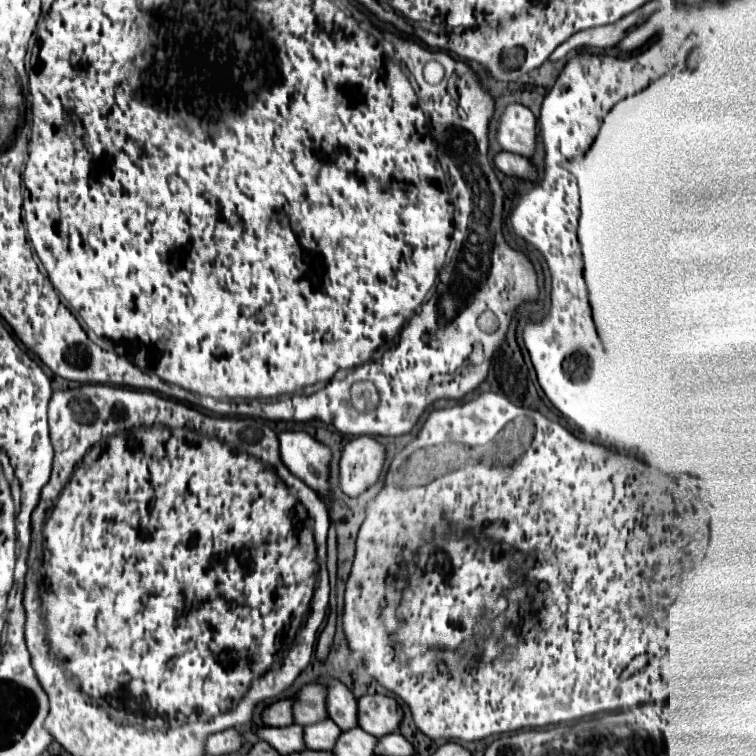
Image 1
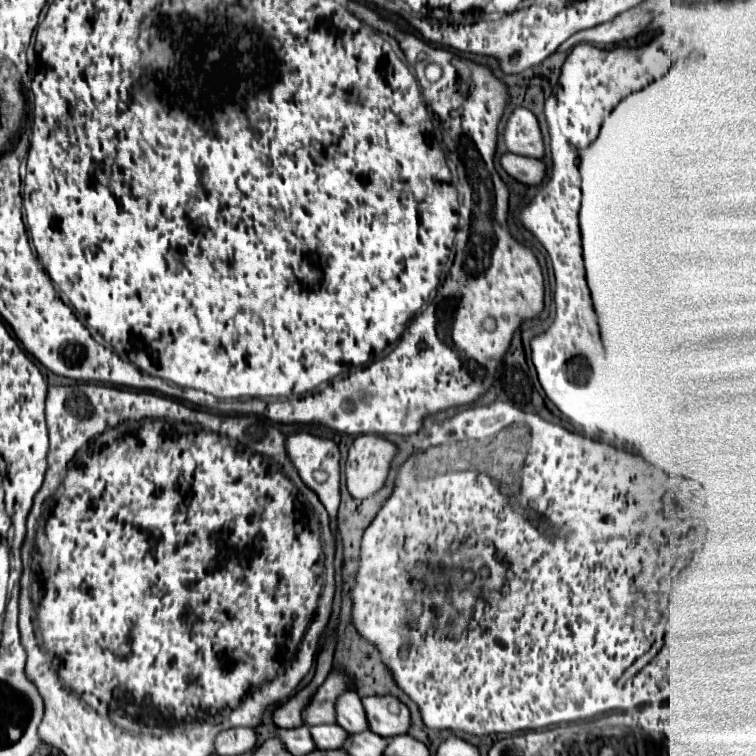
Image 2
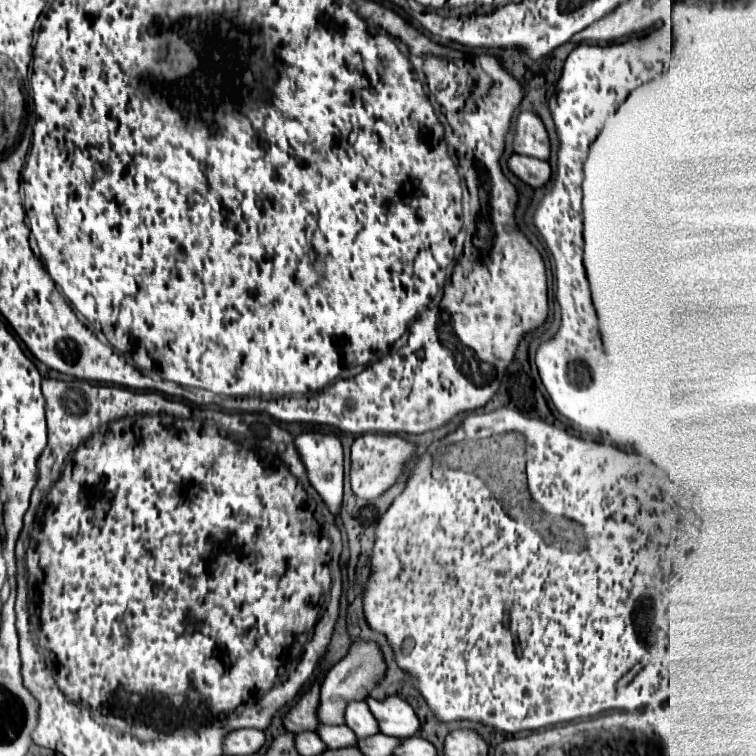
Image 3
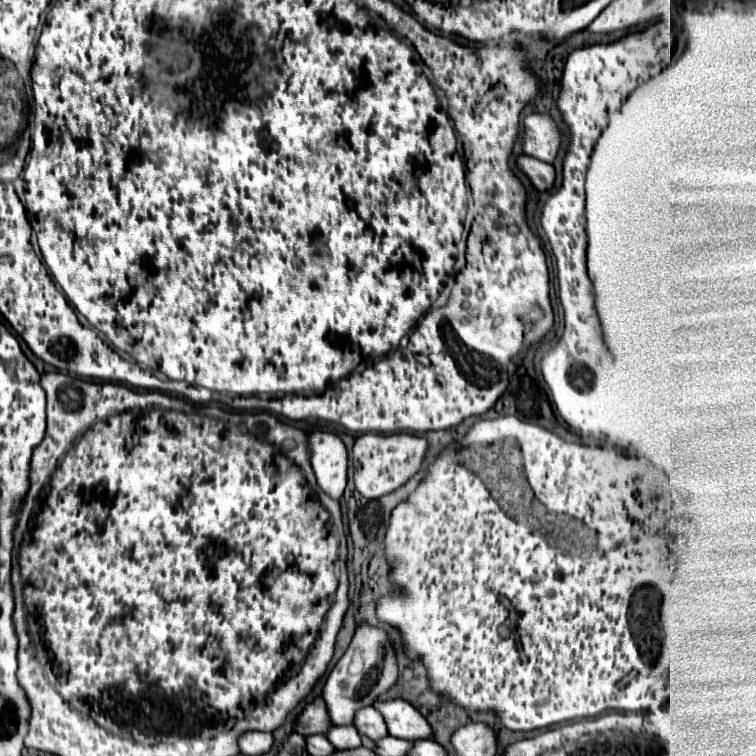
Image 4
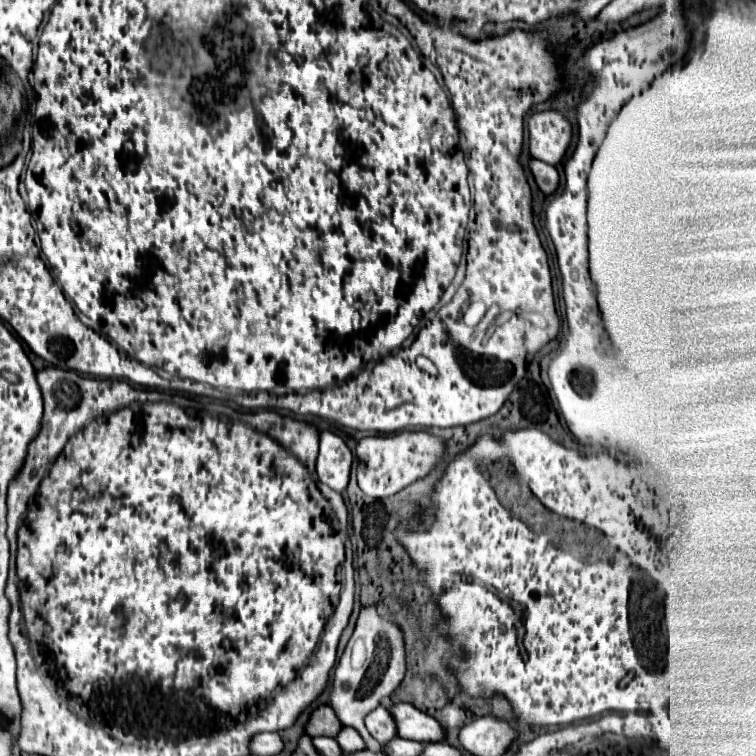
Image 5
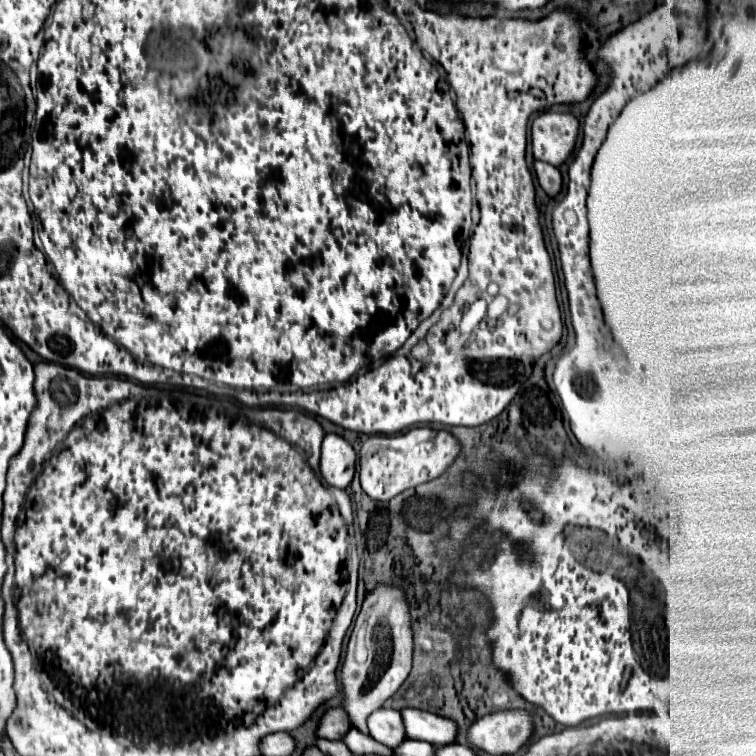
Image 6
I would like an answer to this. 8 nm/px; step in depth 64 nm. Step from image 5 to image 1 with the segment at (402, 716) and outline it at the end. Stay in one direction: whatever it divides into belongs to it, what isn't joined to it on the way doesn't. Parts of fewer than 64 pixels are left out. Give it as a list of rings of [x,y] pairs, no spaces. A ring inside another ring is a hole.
[[[362,696],[358,698],[358,726],[372,734],[384,736],[398,730],[402,720],[402,710],[394,698],[388,696]]]

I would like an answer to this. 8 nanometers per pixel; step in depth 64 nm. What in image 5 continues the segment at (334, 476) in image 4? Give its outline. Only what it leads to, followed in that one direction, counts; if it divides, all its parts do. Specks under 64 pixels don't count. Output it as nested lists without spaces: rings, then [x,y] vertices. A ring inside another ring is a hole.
[[[320,432],[320,450],[316,458],[318,480],[330,486],[334,492],[344,492],[350,478],[352,452],[344,440],[332,432]]]

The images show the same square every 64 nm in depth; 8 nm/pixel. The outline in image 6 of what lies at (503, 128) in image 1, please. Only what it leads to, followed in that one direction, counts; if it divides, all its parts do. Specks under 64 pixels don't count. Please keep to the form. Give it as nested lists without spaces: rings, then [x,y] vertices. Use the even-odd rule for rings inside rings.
[[[542,112],[532,122],[532,152],[536,160],[560,166],[574,150],[578,120],[572,114]]]

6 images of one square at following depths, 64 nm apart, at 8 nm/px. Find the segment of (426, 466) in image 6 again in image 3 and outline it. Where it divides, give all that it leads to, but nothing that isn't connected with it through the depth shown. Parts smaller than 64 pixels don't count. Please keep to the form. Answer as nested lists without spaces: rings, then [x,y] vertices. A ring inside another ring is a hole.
[[[362,434],[352,444],[350,456],[350,484],[352,492],[358,498],[378,498],[386,488],[394,484],[400,476],[402,464],[412,456],[414,446],[400,436],[384,436],[384,434]]]

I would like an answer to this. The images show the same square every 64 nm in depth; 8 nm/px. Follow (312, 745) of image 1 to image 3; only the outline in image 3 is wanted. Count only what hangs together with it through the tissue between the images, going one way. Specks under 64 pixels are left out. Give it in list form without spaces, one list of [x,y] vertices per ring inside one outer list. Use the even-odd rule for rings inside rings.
[[[320,724],[316,728],[316,734],[320,736],[320,740],[324,740],[326,748],[356,746],[356,734],[352,734],[352,730],[346,726],[324,726],[324,724]]]

